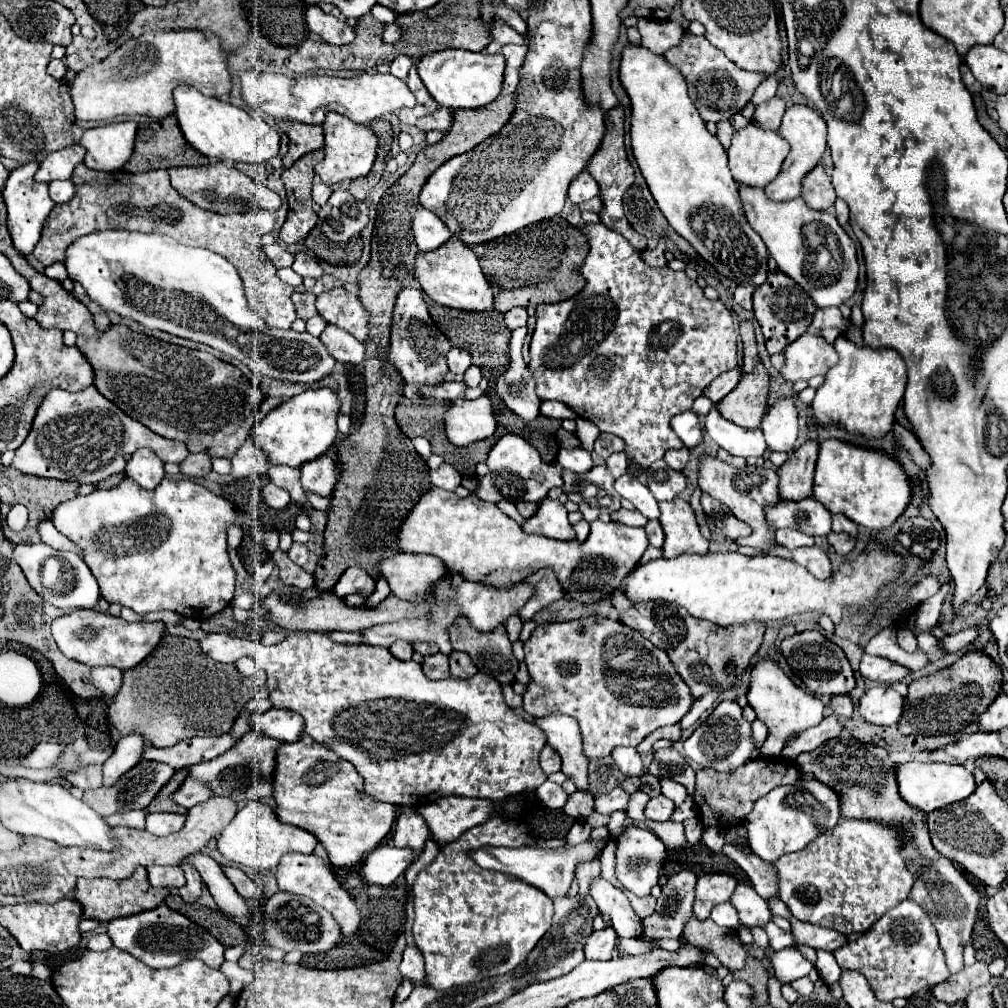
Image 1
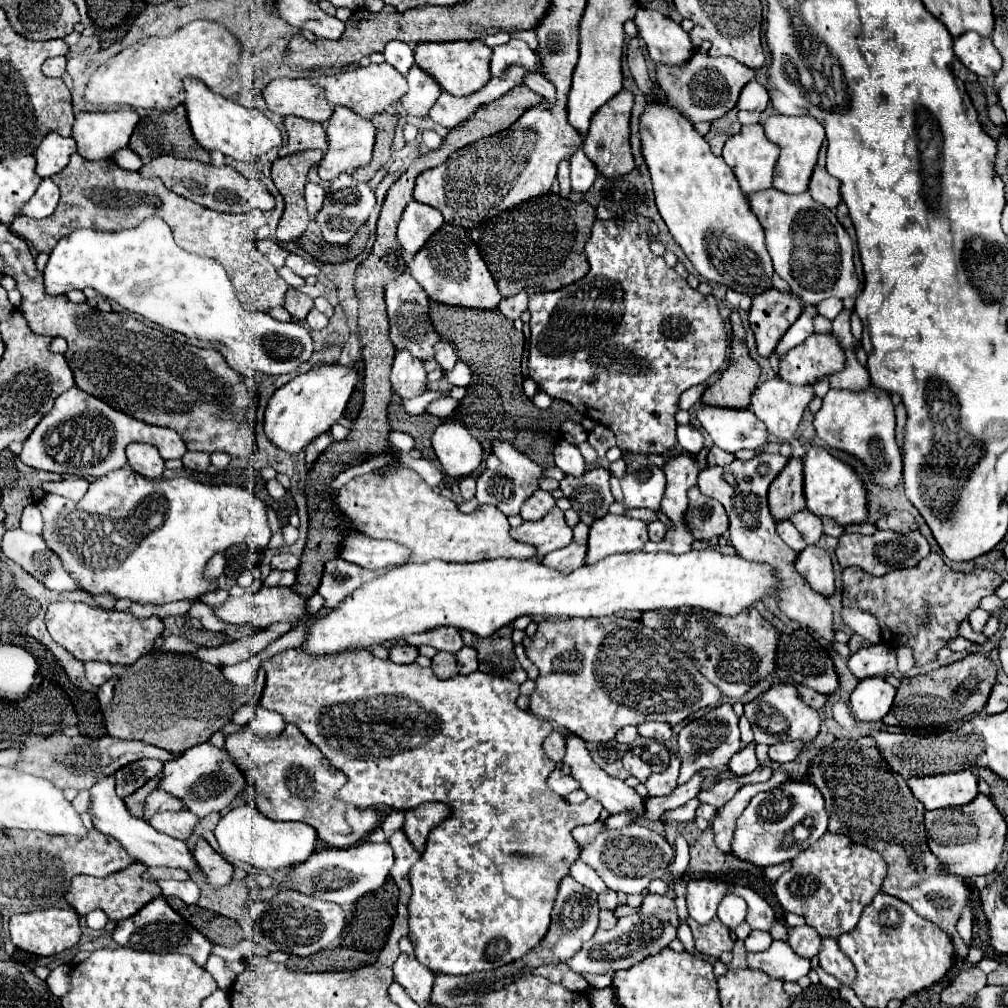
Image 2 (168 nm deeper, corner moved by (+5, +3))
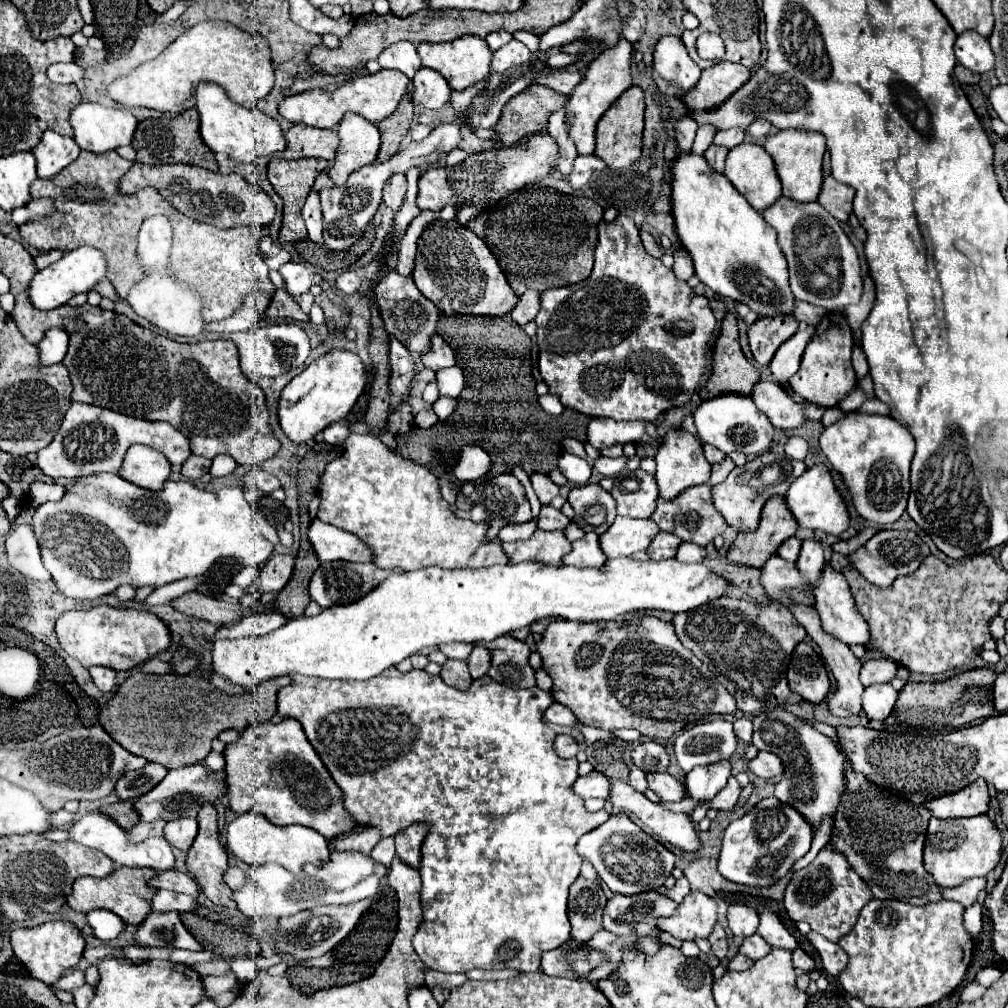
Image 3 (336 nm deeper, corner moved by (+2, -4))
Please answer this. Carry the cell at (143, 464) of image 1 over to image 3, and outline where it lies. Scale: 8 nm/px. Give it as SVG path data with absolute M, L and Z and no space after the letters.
M131 446L117 474L147 490L163 490L163 484L171 474L171 464L161 452L149 446Z

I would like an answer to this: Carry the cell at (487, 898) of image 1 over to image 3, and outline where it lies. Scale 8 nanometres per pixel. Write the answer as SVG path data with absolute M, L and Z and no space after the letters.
M395 666L387 668L387 672L381 672L379 676L357 682L357 680L319 680L319 678L307 678L307 676L293 676L293 684L279 690L277 704L279 714L289 714L303 720L303 730L327 766L331 778L337 782L337 786L343 792L343 806L353 816L355 824L361 828L377 828L381 836L394 836L400 829L405 829L414 822L421 822L429 828L423 846L421 846L421 906L425 912L425 922L421 924L419 932L413 938L413 948L417 956L423 960L425 966L439 972L469 972L473 968L511 968L521 972L533 972L539 970L539 960L545 950L557 948L565 944L571 938L571 924L567 916L567 892L569 886L579 876L581 856L575 850L577 840L591 832L593 828L601 826L609 814L605 810L587 812L583 806L583 800L575 796L573 784L579 778L577 774L577 760L563 760L553 752L553 740L555 732L543 722L543 712L553 704L551 692L543 692L541 688L531 690L515 690L509 686L503 686L489 676L483 676L479 680L473 680L471 688L467 692L459 692L451 686L447 686L439 676L431 676L425 670L411 670L407 674L399 672Z

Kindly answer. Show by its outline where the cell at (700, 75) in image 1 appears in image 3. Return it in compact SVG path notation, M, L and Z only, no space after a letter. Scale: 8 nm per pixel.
M717 62L715 66L703 70L697 86L683 96L687 108L703 110L725 102L735 90L749 80L751 72L735 62Z

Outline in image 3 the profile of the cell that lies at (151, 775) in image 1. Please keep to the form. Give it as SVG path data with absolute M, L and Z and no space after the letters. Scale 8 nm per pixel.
M155 762L145 764L139 770L133 772L125 772L119 780L117 780L117 796L121 800L131 800L137 796L147 794L151 788L155 788L163 778L167 776L167 768L159 766Z

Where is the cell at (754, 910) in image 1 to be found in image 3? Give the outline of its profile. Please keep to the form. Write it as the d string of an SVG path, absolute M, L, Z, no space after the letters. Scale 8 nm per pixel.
M761 908L759 918L761 918L761 924L759 924L757 934L761 934L769 946L773 946L773 948L789 948L789 950L797 948L795 938L787 932L787 928L779 922L779 918L771 910Z

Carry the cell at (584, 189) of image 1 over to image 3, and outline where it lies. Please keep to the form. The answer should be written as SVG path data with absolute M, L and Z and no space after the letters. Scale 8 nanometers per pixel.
M593 154L591 156L577 156L575 162L573 162L573 168L571 168L571 174L567 176L567 180L569 180L569 184L575 190L579 190L579 188L583 188L589 182L589 178L593 176L593 172L603 170L603 168L605 168L603 160L599 160Z

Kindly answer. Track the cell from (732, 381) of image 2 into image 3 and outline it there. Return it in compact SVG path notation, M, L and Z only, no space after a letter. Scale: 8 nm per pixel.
M727 312L721 324L721 332L717 336L717 342L713 344L713 372L709 380L701 386L699 396L703 400L719 396L723 392L739 392L739 394L751 394L751 388L759 382L759 372L757 368L743 356L741 346L739 346L739 332L737 332L737 318L735 314Z

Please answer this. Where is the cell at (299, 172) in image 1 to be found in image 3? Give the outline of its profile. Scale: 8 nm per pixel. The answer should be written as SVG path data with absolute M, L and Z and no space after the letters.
M273 158L267 166L267 176L269 182L273 186L273 190L281 196L283 200L283 224L281 224L281 232L279 232L279 242L299 242L307 236L307 228L303 224L301 218L301 208L305 204L307 194L311 192L311 186L317 178L319 172L323 172L327 168L327 160L319 160L319 158L301 158L301 160L283 160L283 158Z

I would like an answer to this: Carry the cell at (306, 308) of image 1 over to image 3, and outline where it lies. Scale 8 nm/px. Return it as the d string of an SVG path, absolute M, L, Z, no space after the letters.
M275 290L273 298L271 298L271 304L265 312L265 318L293 318L293 320L303 320L307 322L309 316L299 308L299 304L285 292L285 290Z

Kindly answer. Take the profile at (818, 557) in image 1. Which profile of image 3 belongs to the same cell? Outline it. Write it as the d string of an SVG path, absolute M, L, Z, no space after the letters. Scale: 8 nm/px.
M829 564L823 570L823 576L819 580L819 584L813 588L815 598L817 598L817 612L821 616L821 624L823 630L827 634L831 634L833 638L845 642L845 644L867 644L869 642L869 626L863 620L863 616L859 614L857 606L855 606L855 598L849 590L849 584L845 580L845 576L837 570L833 570Z

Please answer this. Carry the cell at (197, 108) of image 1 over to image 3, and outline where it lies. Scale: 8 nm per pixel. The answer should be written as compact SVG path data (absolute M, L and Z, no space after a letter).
M199 82L195 90L197 110L201 116L201 138L213 150L227 154L237 162L255 162L259 156L273 156L285 150L281 126L259 108L245 108L227 98L227 92L211 82Z

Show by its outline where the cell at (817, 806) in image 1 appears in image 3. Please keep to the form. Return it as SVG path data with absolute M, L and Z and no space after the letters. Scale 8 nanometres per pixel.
M765 798L757 802L743 818L733 820L725 830L723 848L719 856L719 874L729 882L743 886L773 886L779 882L791 866L809 852L813 840L807 820L777 798Z

